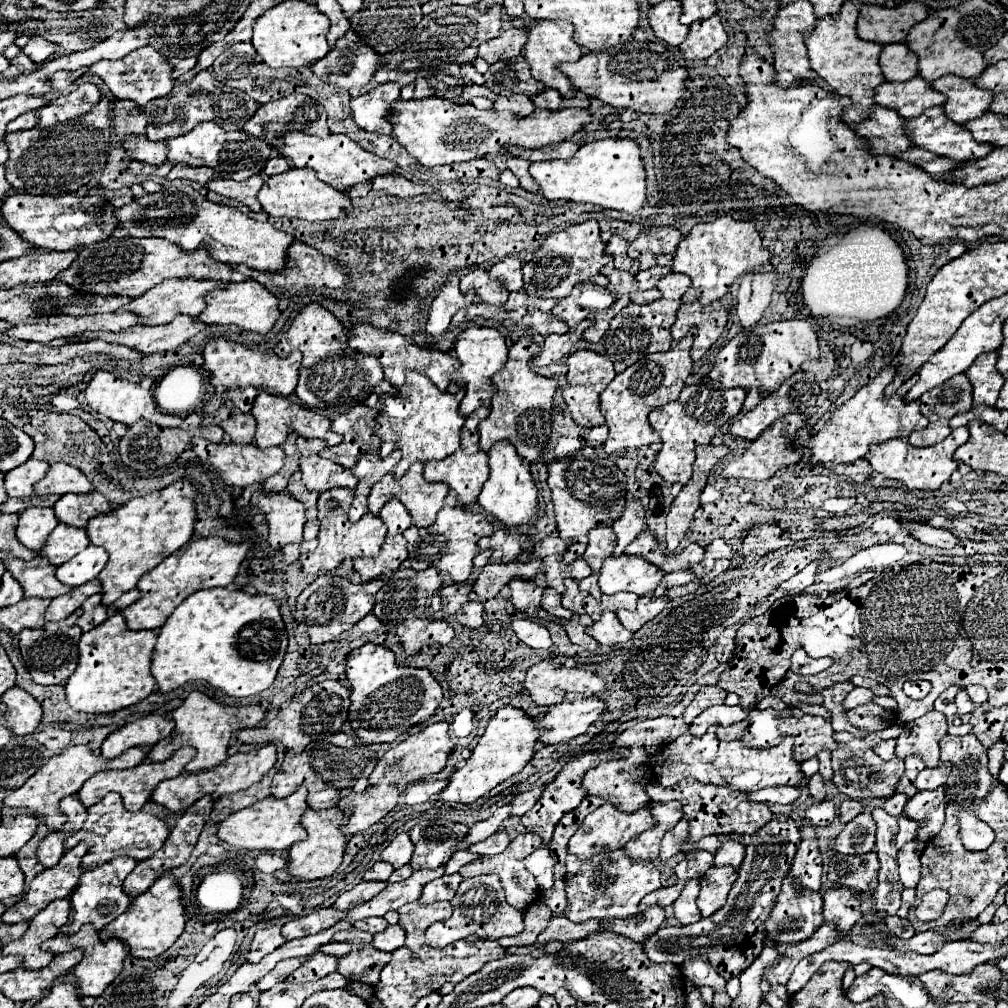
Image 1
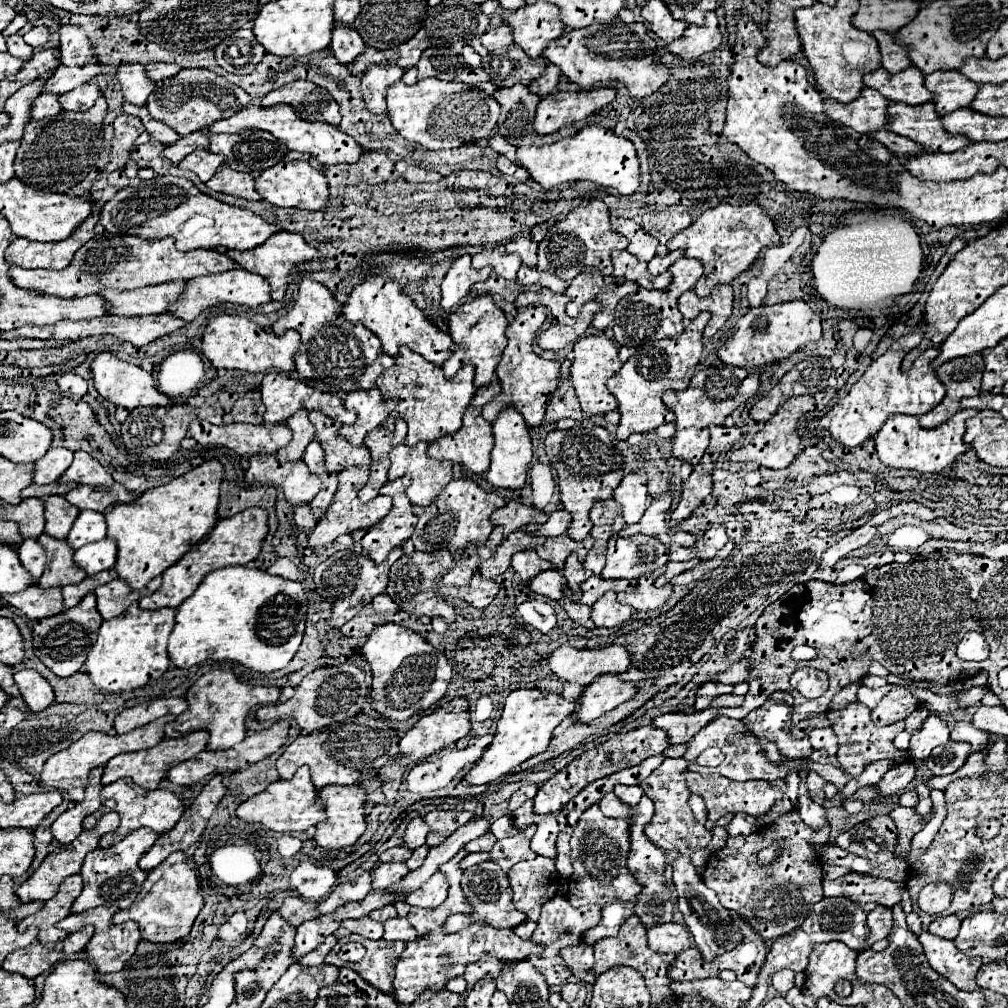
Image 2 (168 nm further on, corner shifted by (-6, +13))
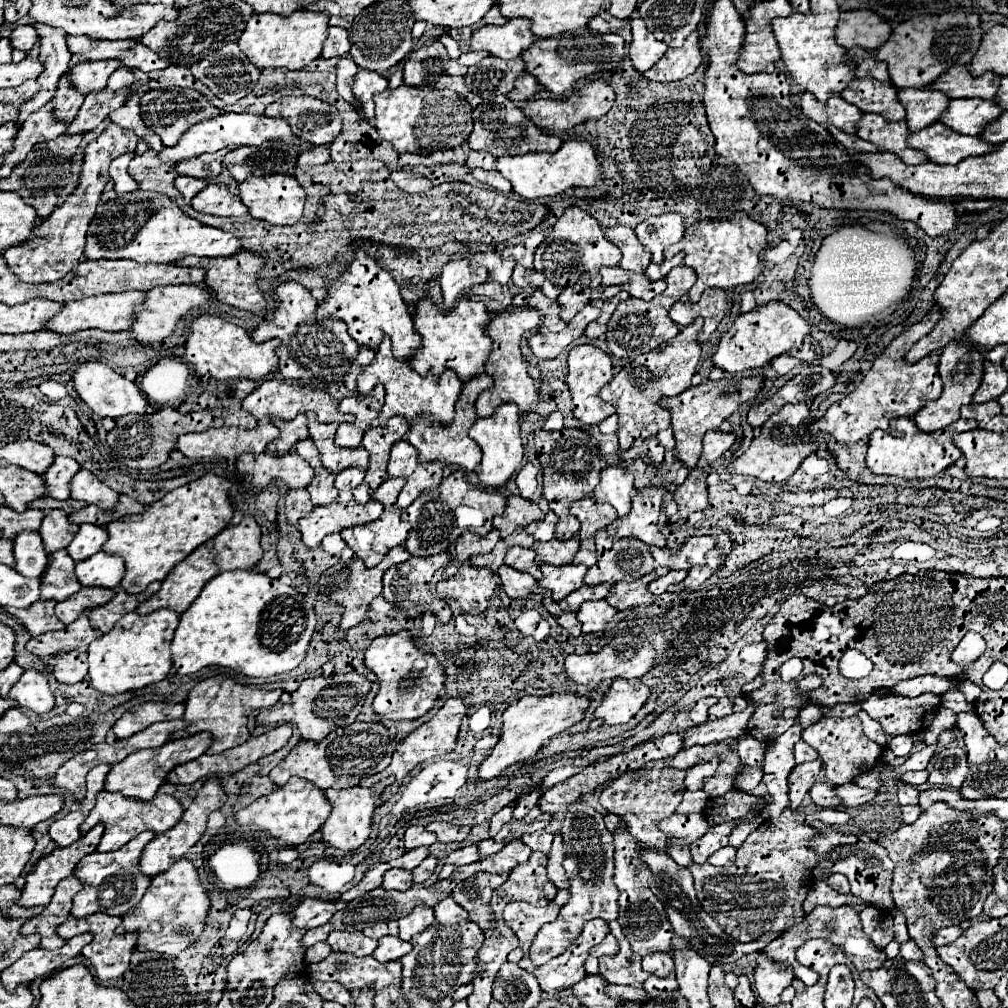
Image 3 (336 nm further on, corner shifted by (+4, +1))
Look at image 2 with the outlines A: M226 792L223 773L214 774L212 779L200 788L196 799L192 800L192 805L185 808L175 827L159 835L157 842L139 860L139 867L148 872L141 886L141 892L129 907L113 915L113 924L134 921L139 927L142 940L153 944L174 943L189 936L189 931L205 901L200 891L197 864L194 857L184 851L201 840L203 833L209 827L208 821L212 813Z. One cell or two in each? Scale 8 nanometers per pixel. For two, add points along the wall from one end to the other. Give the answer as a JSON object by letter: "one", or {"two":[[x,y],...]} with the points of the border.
{"A":{"two":[[183,852],[181,850],[171,852],[148,872]]}}

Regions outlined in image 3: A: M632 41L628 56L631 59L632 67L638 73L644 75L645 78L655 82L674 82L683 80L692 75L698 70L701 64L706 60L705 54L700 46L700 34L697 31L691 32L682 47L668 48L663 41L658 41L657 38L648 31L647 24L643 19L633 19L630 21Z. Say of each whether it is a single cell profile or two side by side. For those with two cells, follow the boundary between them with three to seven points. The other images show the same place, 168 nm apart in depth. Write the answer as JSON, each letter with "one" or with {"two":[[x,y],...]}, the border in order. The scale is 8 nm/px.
{"A":{"two":[[667,47],[661,58],[642,73]]}}

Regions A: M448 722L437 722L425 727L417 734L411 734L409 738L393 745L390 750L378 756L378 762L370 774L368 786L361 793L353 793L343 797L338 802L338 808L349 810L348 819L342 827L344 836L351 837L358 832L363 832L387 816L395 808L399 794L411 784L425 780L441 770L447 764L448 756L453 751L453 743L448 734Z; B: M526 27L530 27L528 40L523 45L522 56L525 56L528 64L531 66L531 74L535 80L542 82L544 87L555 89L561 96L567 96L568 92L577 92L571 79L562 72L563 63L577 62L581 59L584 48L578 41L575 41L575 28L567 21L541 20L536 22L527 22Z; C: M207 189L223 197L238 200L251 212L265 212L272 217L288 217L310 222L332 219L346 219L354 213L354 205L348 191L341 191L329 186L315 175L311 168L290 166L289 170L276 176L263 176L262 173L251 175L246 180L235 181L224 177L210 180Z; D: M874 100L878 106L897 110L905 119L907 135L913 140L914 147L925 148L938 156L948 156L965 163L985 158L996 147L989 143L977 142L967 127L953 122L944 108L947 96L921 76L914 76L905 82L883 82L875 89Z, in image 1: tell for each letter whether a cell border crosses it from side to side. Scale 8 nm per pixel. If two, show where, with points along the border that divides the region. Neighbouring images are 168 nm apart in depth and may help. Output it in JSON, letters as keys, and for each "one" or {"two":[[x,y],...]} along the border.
{"A":"one","B":"one","C":{"two":[[264,176],[262,186],[257,192],[258,202],[262,210]]},"D":{"two":[[943,106],[938,104],[928,107],[920,115],[905,120]]}}

